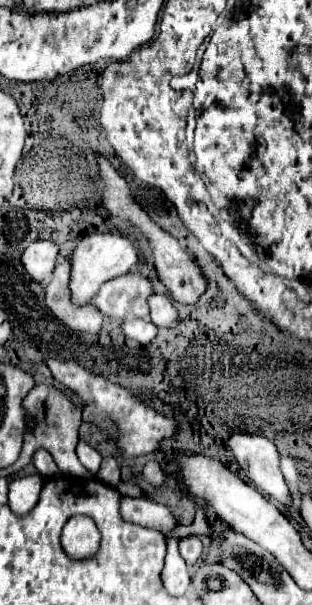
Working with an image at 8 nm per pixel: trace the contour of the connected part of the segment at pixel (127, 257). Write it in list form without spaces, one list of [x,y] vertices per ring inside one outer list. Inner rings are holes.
[[[93,233],[93,235],[83,237],[73,253],[71,283],[69,283],[73,301],[77,305],[89,303],[103,283],[107,283],[109,279],[113,279],[121,273],[129,273],[137,261],[139,261],[137,247],[133,245],[133,241],[129,241],[127,237],[123,237],[119,233]]]

